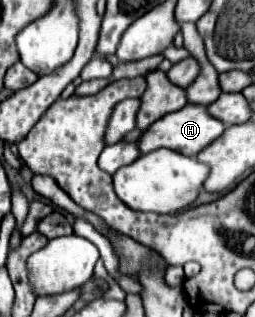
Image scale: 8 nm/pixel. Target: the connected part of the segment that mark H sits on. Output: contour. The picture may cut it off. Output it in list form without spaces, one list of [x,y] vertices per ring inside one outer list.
[[[187,104],[187,108],[181,108],[179,112],[169,112],[167,116],[163,116],[161,120],[157,120],[155,124],[151,124],[139,138],[137,146],[141,154],[147,154],[151,150],[157,148],[169,148],[175,152],[181,152],[185,156],[197,156],[205,146],[209,146],[215,138],[219,138],[225,130],[225,124],[215,120],[205,106],[197,106],[197,104]]]

